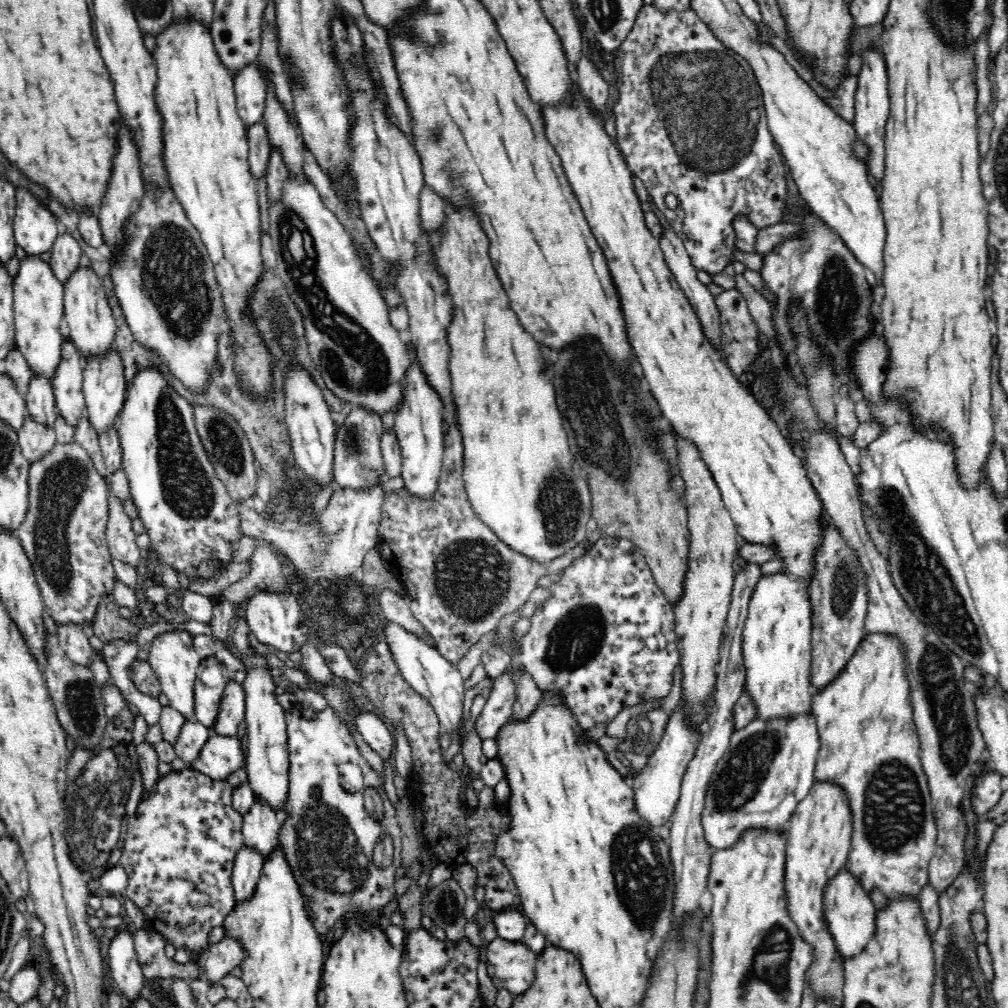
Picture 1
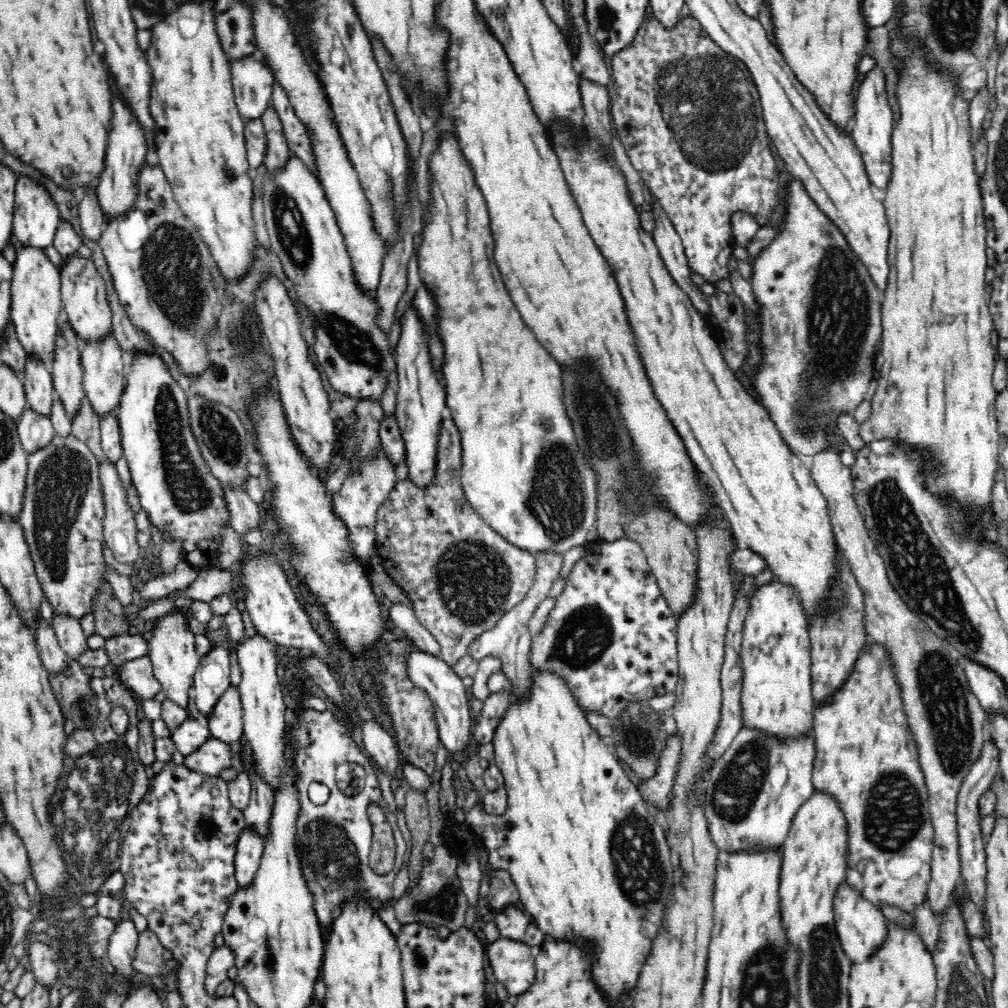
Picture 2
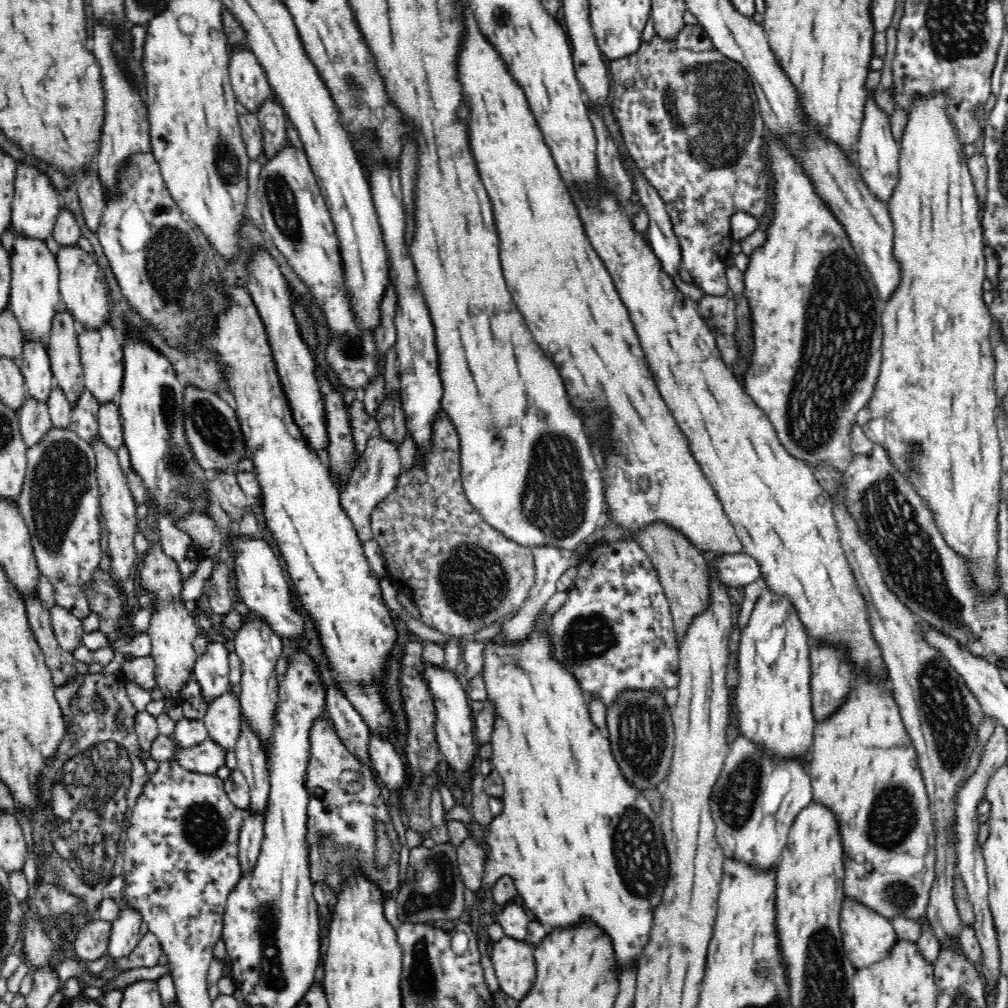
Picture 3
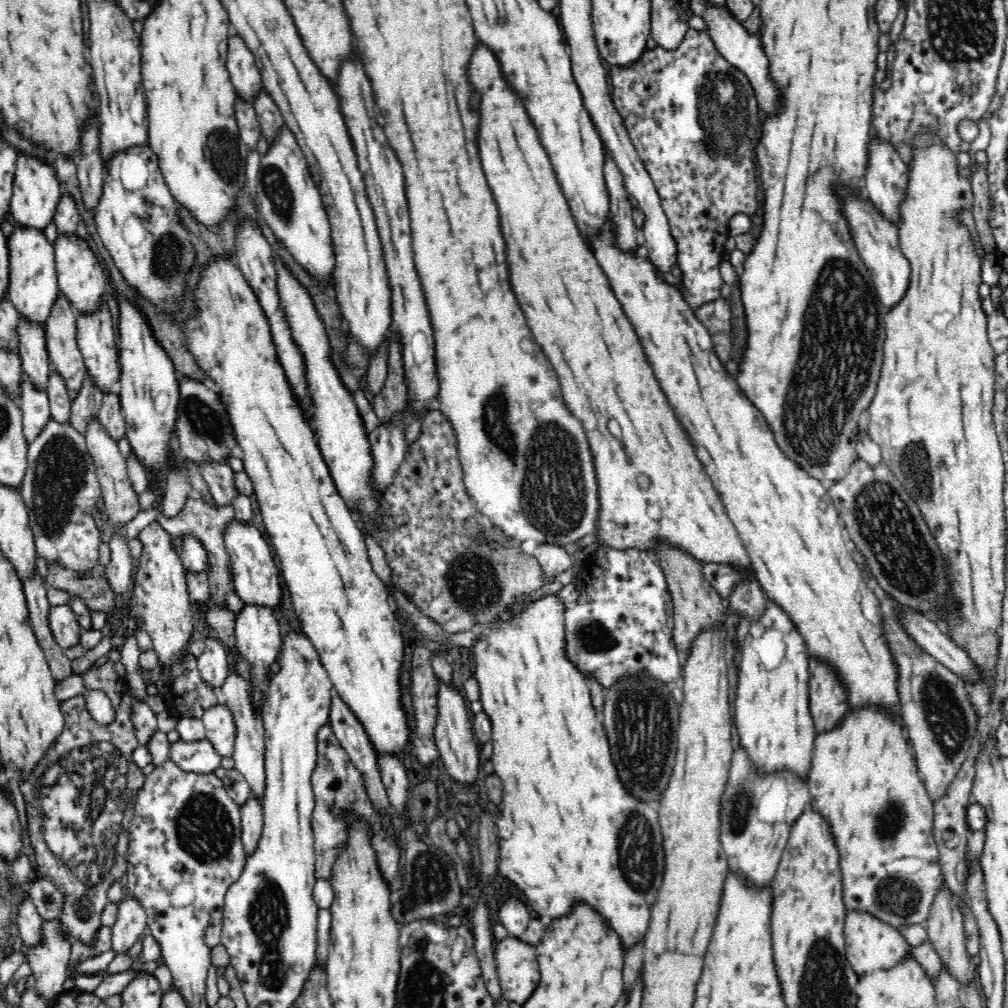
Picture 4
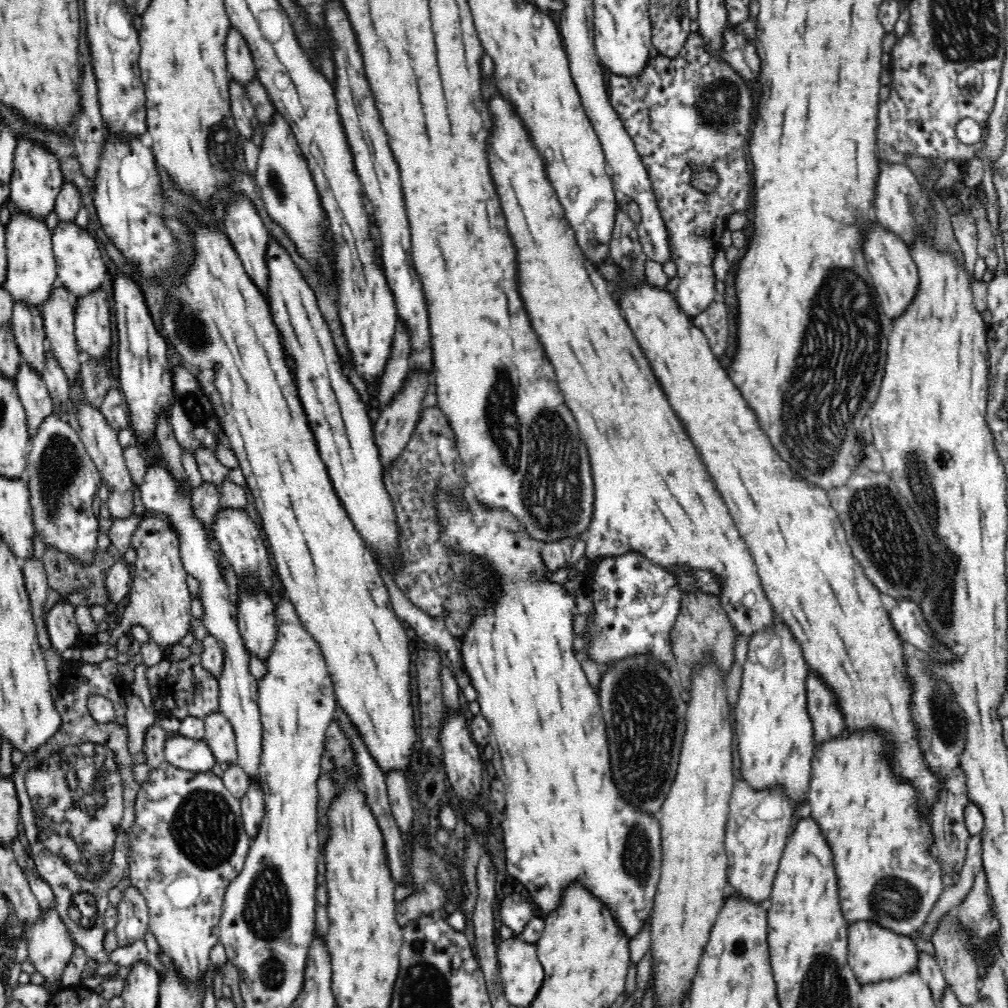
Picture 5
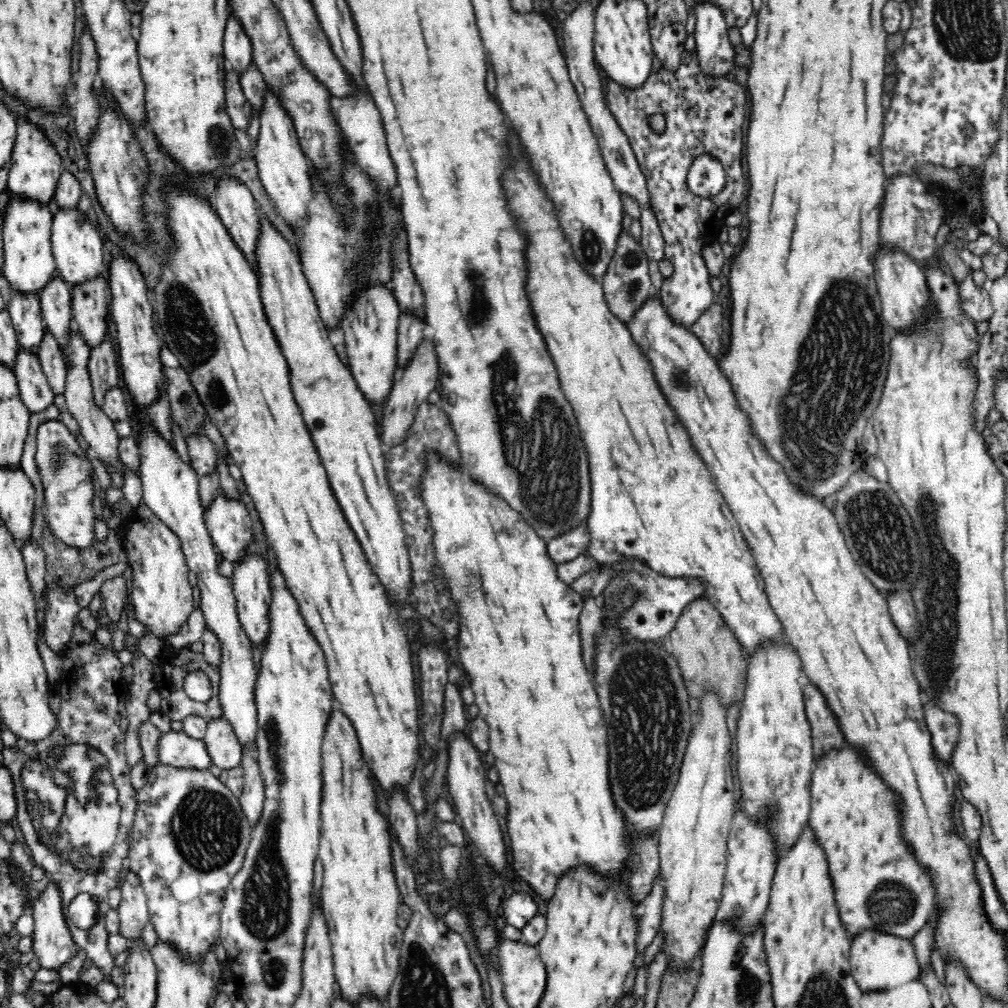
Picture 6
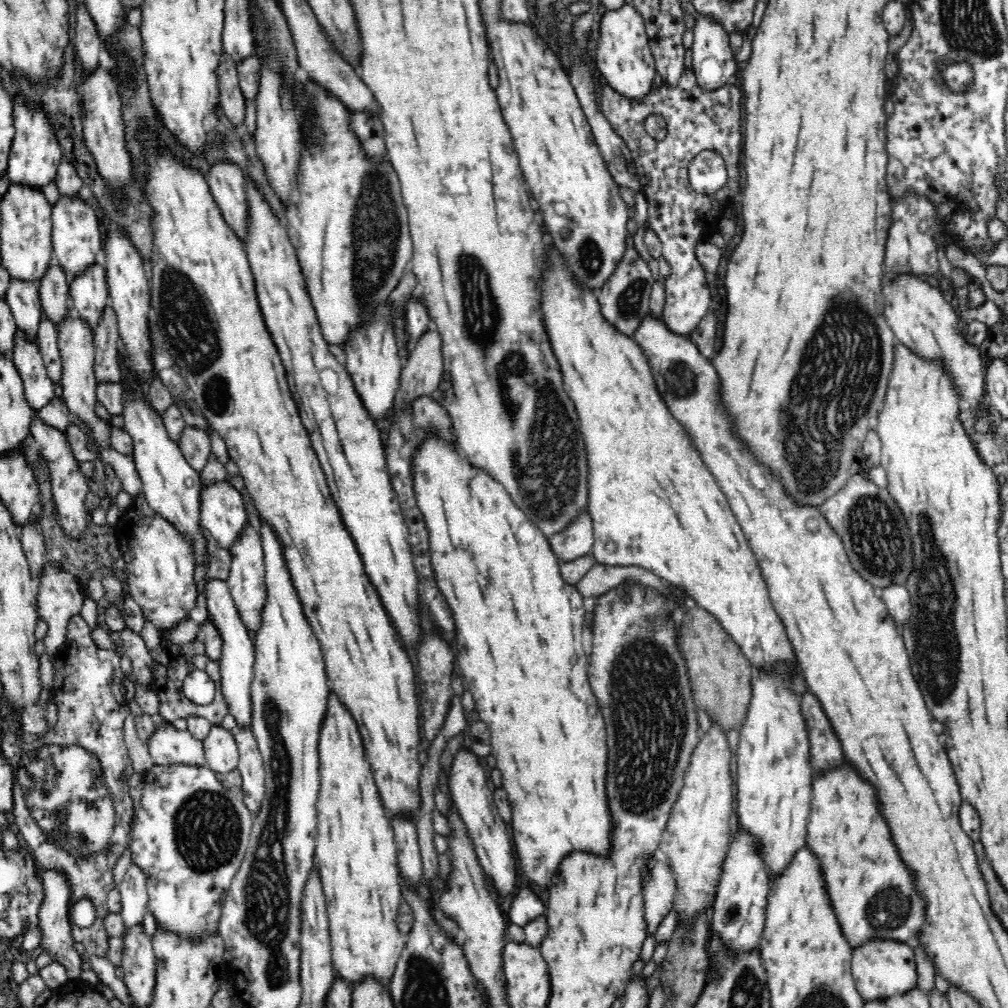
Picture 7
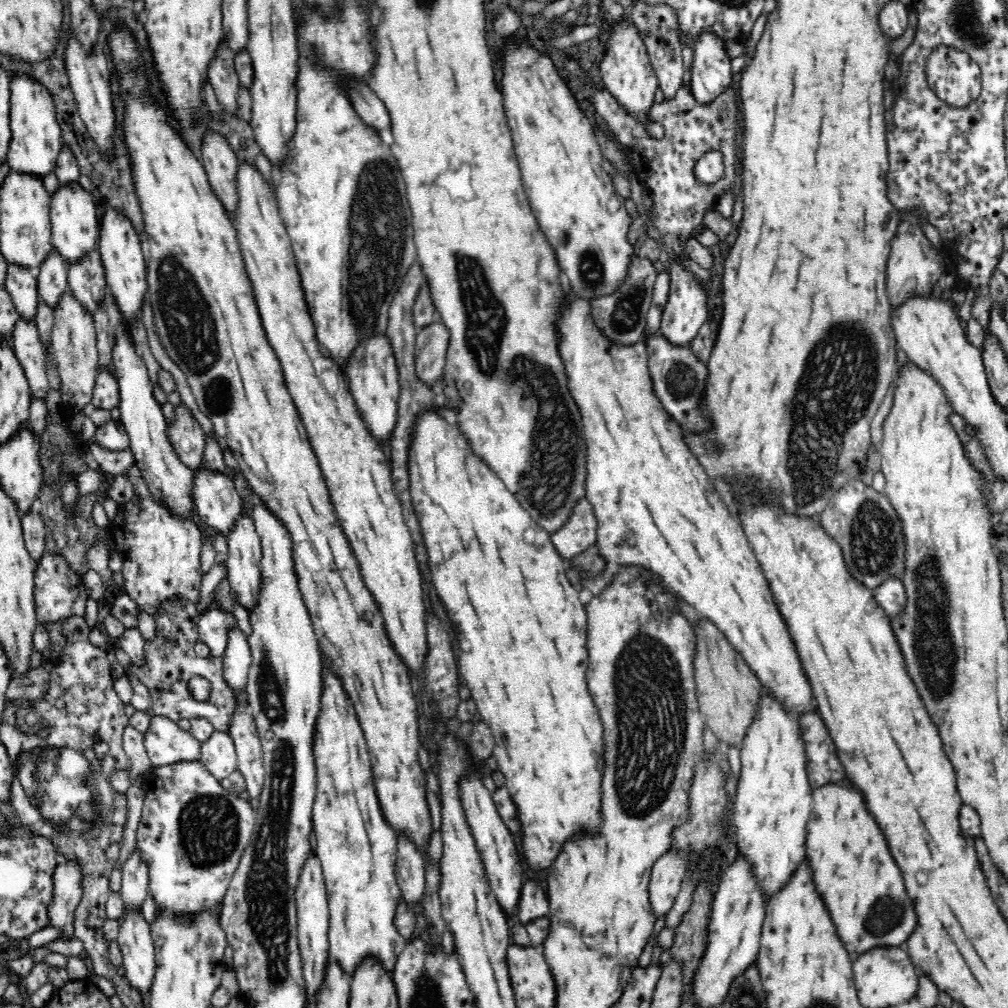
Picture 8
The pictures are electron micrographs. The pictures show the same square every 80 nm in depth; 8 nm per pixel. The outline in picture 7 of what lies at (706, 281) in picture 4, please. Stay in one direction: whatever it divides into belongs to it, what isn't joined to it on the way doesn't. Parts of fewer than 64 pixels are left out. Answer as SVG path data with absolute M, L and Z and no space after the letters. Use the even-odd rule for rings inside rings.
M686 68L675 85L664 80L662 84L654 84L654 86L652 84L651 89L641 99L626 97L610 85L603 87L599 95L600 109L610 119L616 133L630 147L630 153L634 157L636 170L640 175L642 187L644 187L643 193L648 200L647 220L660 237L663 257L669 262L671 268L670 274L664 279L666 302L664 302L662 310L662 319L666 321L666 325L672 331L684 333L684 335L688 335L691 330L696 328L700 319L710 311L708 306L712 302L711 289L706 282L706 269L702 267L702 263L696 257L696 246L702 242L708 242L712 236L719 233L719 230L714 230L714 224L720 218L724 218L722 212L726 208L730 208L730 204L740 194L740 167L743 155L743 146L740 146L740 142L743 142L743 132L740 132L740 126L742 126L742 104L740 102L742 102L742 90L735 87L733 81L723 84L717 89L702 89L694 68ZM650 114L661 115L666 120L667 137L664 140L656 140L646 133L644 120ZM703 150L717 152L727 164L726 186L709 197L694 192L688 180L690 160Z

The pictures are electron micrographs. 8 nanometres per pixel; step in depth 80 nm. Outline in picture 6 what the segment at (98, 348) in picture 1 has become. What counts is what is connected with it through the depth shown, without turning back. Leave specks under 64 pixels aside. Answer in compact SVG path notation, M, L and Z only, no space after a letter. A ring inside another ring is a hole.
M81 210L60 211L53 215L51 245L59 277L69 286L81 287L108 275L106 246L99 232L90 224L88 214Z

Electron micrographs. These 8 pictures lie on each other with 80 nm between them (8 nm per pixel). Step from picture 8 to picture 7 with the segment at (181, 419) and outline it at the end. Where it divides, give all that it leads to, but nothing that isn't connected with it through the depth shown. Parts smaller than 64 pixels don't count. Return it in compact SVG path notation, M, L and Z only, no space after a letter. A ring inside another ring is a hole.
M186 426L177 444L180 444L179 450L186 457L191 468L198 473L204 471L208 460L213 456L207 431L194 426Z

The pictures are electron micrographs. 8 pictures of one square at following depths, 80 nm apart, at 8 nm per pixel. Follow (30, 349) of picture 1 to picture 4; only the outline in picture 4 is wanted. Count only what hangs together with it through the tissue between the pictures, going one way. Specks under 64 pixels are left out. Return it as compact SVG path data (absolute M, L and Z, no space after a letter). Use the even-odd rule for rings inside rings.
M17 225L8 239L10 261L10 284L7 299L13 304L21 320L35 324L44 329L46 320L50 318L54 304L58 300L59 284L55 265L53 245L45 237L44 232L27 231Z

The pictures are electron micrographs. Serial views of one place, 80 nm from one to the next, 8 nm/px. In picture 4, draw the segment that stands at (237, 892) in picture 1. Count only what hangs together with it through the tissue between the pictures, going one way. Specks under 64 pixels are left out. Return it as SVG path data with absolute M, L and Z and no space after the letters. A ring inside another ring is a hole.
M248 798L241 806L241 841L245 858L248 859L258 848L263 830L263 808L259 800Z

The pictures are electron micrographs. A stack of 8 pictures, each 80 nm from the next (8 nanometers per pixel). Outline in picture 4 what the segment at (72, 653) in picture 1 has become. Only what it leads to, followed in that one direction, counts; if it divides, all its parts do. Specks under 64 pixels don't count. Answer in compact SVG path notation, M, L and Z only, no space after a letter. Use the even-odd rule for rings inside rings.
M67 604L51 607L48 622L56 642L62 648L80 645L82 625Z

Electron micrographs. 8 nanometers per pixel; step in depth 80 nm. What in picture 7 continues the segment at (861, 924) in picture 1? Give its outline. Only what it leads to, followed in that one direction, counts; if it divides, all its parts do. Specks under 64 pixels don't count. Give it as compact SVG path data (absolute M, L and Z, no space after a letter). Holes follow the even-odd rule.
M870 937L852 950L852 976L864 1002L883 999L917 984L917 965L912 942Z

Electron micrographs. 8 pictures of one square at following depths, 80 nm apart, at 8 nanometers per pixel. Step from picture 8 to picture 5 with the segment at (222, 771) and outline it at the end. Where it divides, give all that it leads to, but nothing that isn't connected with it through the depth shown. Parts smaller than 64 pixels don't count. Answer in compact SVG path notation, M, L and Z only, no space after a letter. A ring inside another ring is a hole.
M218 710L208 713L203 718L205 724L204 740L216 757L217 763L235 764L235 732L228 717Z

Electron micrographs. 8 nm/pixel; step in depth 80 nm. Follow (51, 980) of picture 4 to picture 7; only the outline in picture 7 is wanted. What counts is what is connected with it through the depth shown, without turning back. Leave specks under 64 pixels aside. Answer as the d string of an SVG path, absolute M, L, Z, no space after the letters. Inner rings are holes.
M43 870L41 882L44 886L44 898L38 908L38 926L40 928L40 948L44 950L46 956L50 956L52 963L60 964L67 970L70 980L78 978L82 972L82 956L78 954L74 947L75 940L71 934L72 920L70 910L72 901L70 901L70 889L64 876L55 872L55 870Z

